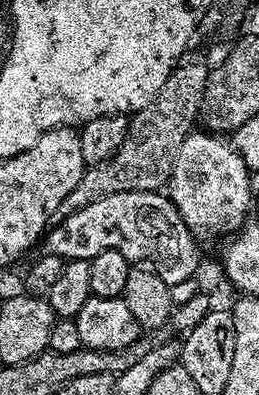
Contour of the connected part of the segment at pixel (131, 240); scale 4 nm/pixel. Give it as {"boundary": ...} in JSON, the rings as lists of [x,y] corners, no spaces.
{"boundary":[[[158,191],[104,195],[104,199],[96,199],[96,203],[88,203],[88,207],[61,218],[44,237],[45,252],[66,261],[90,261],[100,255],[100,251],[115,249],[131,263],[149,263],[169,286],[195,276],[198,245],[169,196]]]}

